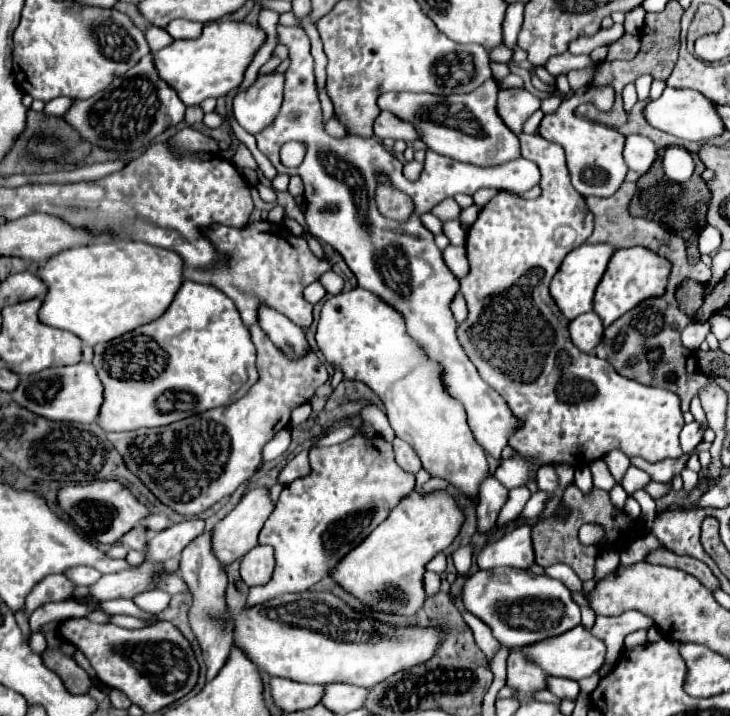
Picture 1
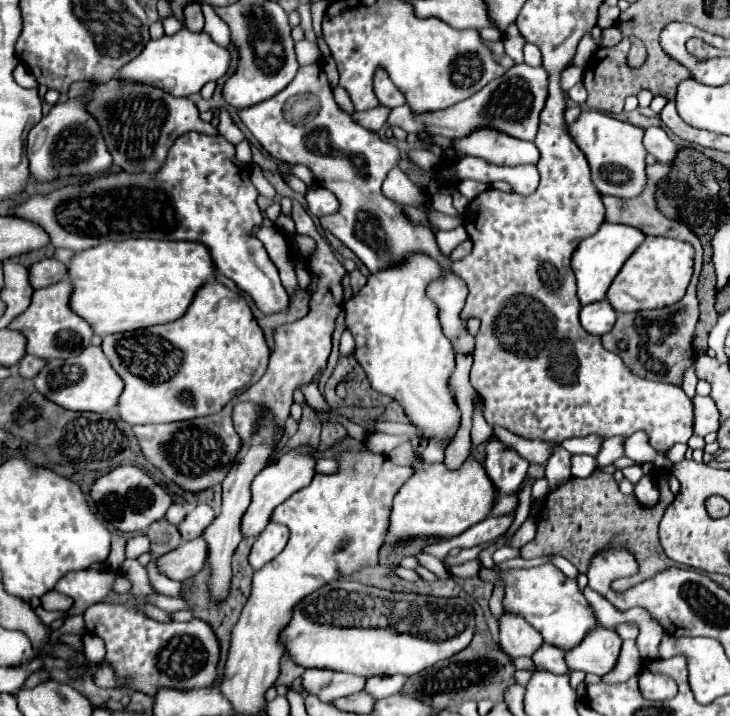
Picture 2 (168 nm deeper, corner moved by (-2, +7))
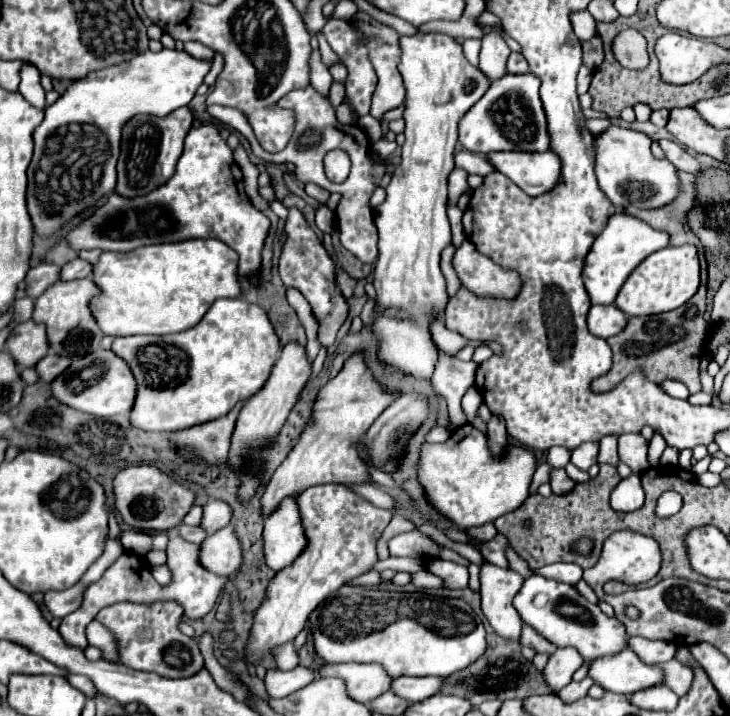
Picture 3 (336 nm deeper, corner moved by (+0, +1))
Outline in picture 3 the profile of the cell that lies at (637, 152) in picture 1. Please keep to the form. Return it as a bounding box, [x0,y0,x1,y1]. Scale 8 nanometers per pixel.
[658,140,700,174]

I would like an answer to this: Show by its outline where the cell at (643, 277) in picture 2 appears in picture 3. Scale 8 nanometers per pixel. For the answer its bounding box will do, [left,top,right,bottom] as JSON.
[616,244,700,316]

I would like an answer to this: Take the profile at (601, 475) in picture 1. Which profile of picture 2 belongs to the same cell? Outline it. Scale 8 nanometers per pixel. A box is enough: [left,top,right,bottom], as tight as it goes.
[596,436,626,468]

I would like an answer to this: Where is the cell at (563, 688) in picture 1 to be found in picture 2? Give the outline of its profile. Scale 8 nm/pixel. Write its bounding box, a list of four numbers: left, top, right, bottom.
[532,644,568,672]

